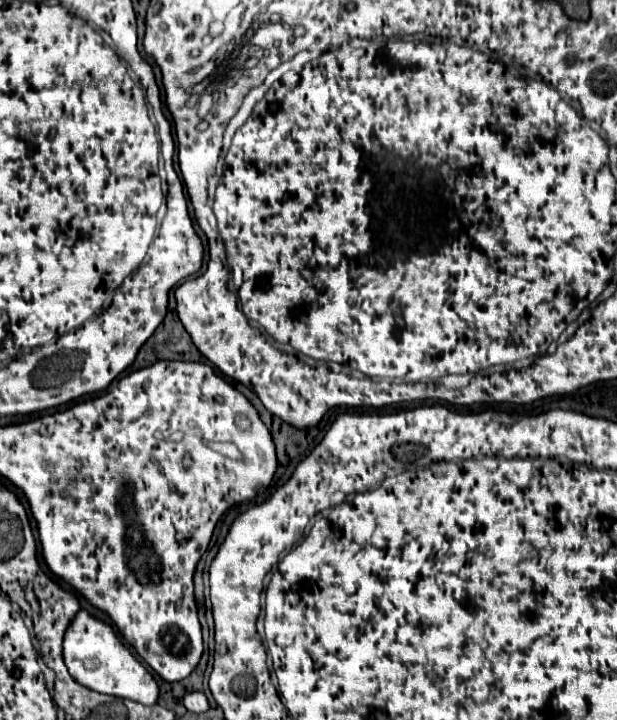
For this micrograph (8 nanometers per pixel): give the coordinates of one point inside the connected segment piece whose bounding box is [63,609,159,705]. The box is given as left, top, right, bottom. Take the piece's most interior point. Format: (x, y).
(94, 655)

